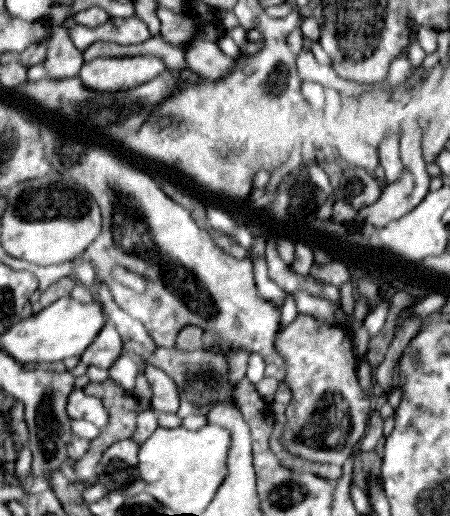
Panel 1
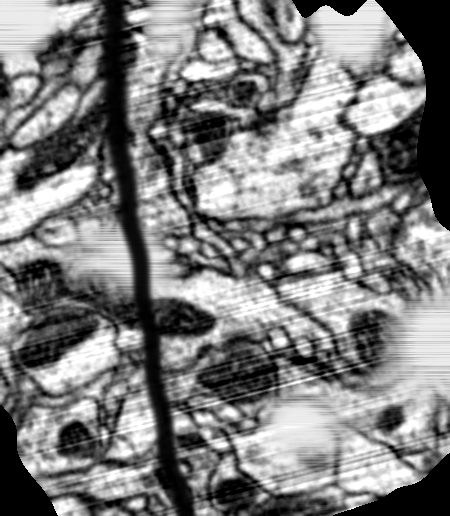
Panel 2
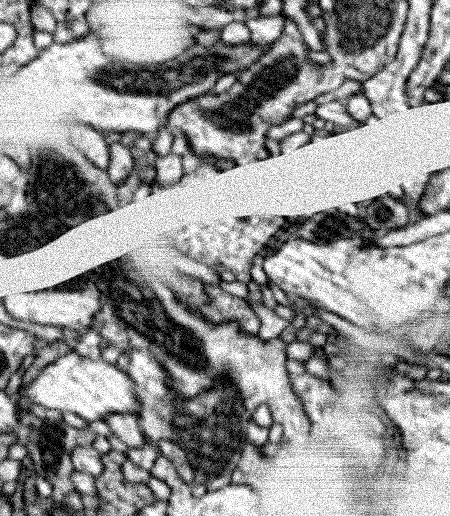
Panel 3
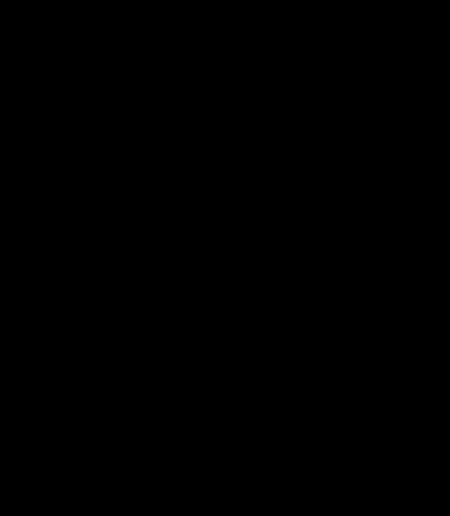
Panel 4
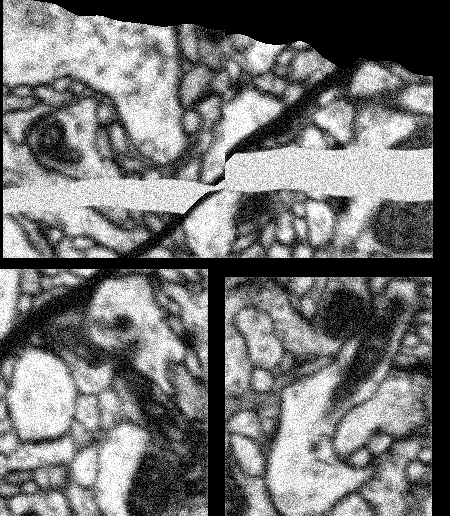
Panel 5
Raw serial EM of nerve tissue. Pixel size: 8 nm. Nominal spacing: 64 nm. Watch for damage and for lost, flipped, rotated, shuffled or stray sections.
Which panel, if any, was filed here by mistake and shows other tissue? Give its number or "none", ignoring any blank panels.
none

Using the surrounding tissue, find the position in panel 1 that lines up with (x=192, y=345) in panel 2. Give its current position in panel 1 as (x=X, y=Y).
(x=184, y=325)

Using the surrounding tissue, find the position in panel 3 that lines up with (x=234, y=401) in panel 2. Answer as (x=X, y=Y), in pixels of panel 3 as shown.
(x=194, y=466)

